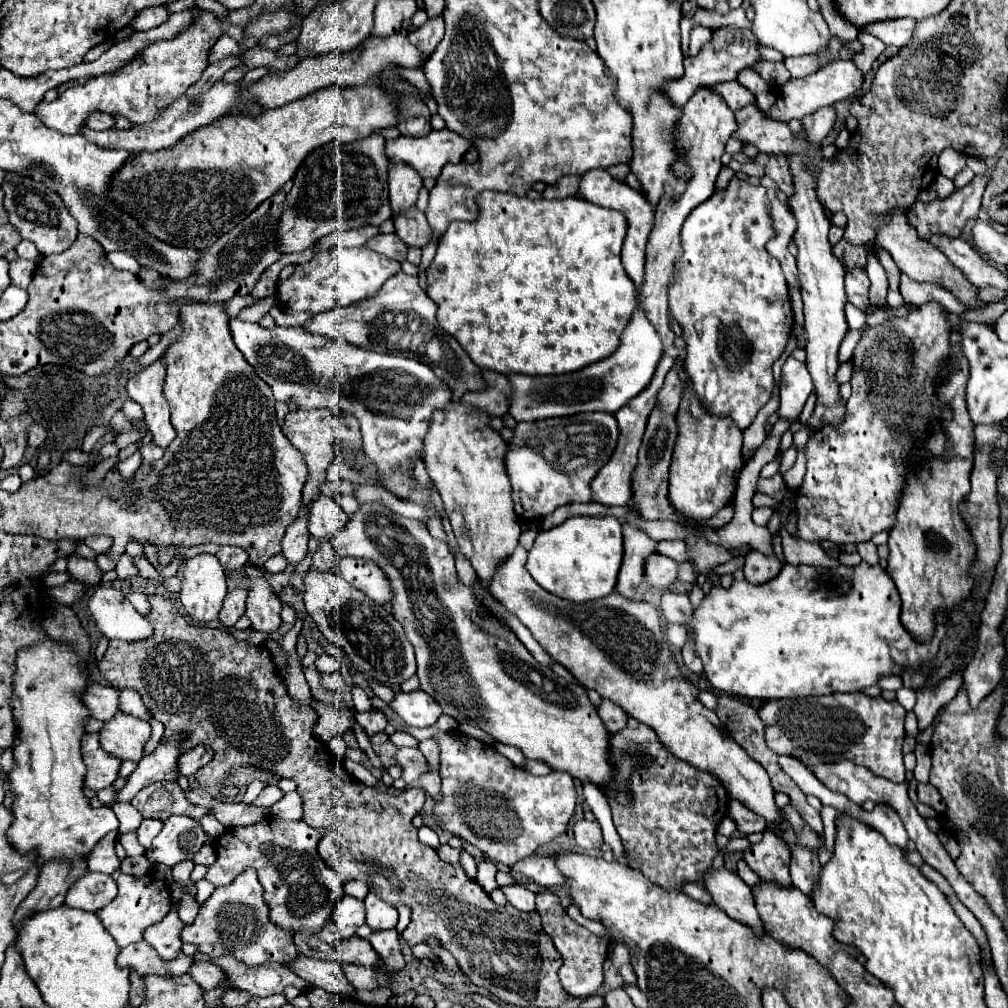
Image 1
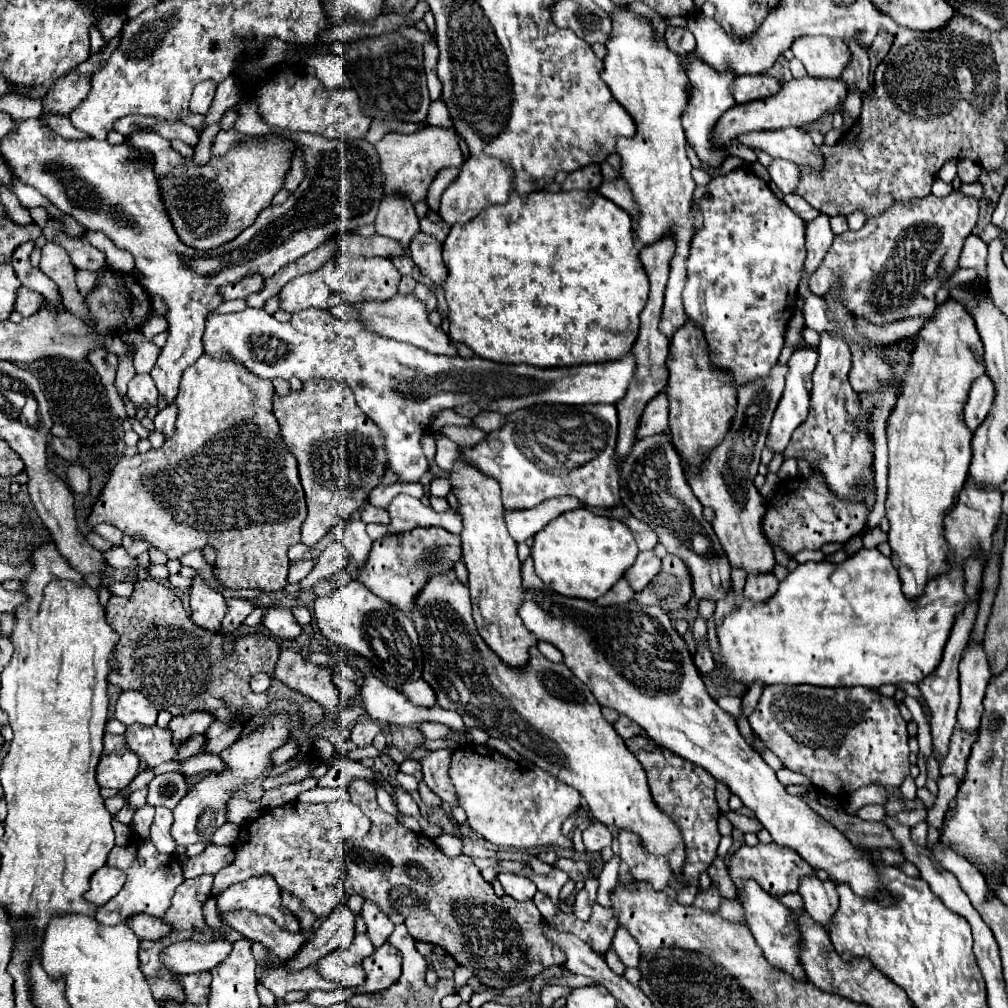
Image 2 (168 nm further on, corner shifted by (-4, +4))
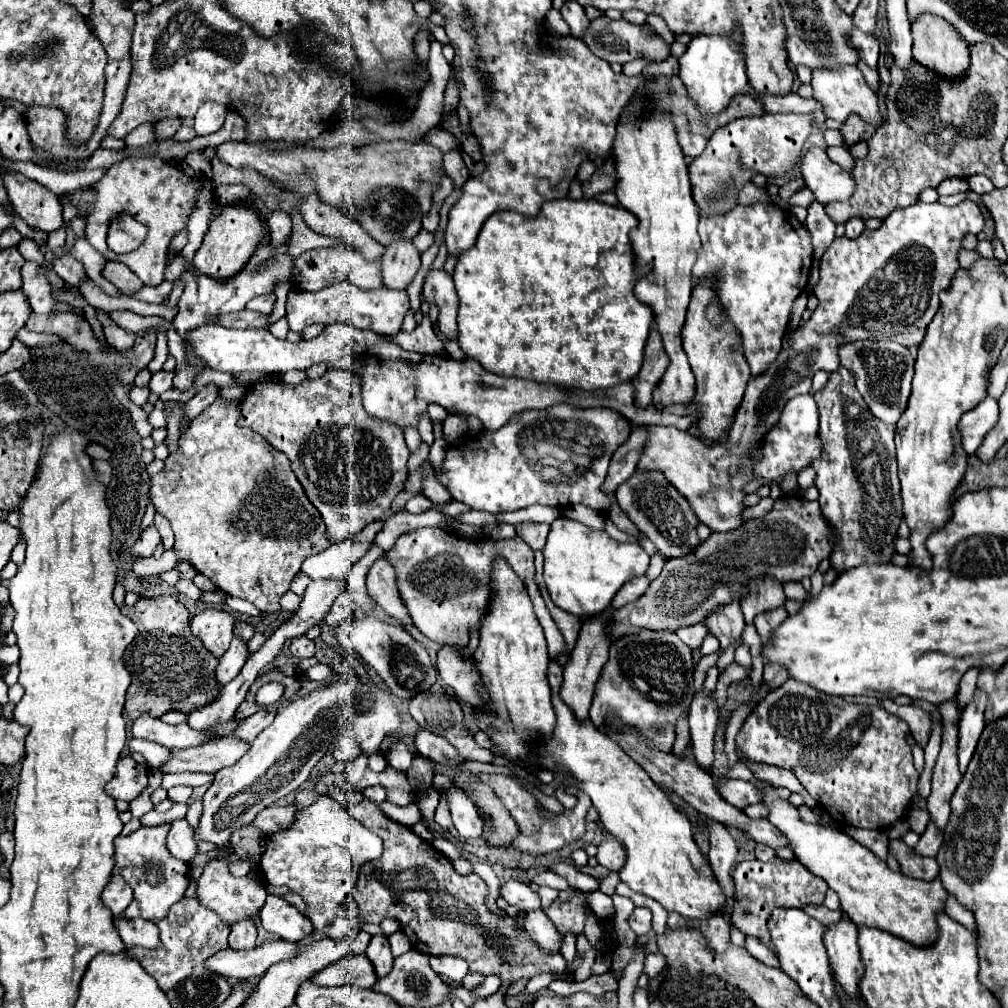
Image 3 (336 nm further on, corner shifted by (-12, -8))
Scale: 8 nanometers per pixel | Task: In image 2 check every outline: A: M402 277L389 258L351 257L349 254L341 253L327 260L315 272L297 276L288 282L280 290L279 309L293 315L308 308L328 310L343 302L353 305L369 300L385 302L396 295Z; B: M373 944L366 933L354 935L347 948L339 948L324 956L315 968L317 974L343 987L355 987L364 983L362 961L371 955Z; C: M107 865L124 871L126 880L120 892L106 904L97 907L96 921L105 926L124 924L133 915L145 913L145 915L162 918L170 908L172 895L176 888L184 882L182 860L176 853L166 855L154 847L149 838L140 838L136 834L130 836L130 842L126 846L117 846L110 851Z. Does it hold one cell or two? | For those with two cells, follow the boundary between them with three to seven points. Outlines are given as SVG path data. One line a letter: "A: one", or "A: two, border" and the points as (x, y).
A: one
B: one
C: one

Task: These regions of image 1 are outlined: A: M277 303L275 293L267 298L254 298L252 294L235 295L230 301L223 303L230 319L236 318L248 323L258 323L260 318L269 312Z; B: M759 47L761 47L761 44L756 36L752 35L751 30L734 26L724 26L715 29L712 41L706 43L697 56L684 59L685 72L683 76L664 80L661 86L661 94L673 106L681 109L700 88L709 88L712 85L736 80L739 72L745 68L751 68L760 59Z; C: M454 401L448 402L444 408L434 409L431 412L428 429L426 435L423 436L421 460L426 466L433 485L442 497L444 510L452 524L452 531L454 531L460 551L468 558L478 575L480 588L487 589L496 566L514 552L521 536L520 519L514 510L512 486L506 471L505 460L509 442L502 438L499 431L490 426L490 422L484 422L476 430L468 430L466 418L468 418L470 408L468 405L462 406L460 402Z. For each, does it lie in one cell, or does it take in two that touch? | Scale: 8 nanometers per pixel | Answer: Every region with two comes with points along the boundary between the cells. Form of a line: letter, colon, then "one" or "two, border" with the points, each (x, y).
A: two, border (263, 300), (245, 307), (235, 317)
B: one
C: one

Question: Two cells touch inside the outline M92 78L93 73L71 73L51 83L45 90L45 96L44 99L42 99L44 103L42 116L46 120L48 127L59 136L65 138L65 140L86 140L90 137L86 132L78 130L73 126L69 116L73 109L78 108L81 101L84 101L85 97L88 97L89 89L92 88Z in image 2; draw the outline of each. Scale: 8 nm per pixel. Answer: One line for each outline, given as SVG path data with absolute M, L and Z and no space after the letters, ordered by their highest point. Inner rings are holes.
M71 73L51 83L45 90L43 114L70 116L73 109L80 106L81 101L88 97L92 88L93 73Z
M43 114L42 116L46 120L48 127L65 138L65 140L86 140L90 137L86 132L73 126L69 116L58 116L58 114Z

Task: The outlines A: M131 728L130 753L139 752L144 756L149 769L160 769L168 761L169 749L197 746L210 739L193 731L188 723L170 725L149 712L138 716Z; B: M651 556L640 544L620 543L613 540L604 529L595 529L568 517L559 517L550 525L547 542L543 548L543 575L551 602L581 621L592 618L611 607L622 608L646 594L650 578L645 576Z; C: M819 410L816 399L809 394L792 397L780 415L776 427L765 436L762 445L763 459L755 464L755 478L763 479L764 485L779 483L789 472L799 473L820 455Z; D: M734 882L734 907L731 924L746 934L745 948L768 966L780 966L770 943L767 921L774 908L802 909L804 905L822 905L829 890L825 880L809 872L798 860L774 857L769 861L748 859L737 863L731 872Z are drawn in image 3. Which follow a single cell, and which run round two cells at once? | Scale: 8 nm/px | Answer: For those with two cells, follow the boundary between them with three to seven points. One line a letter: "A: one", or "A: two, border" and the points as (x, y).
A: two, border (132, 737), (155, 741), (169, 748)
B: two, border (644, 576), (637, 575), (626, 581), (611, 599), (610, 606)
C: one
D: two, border (747, 935), (758, 937), (770, 947)

